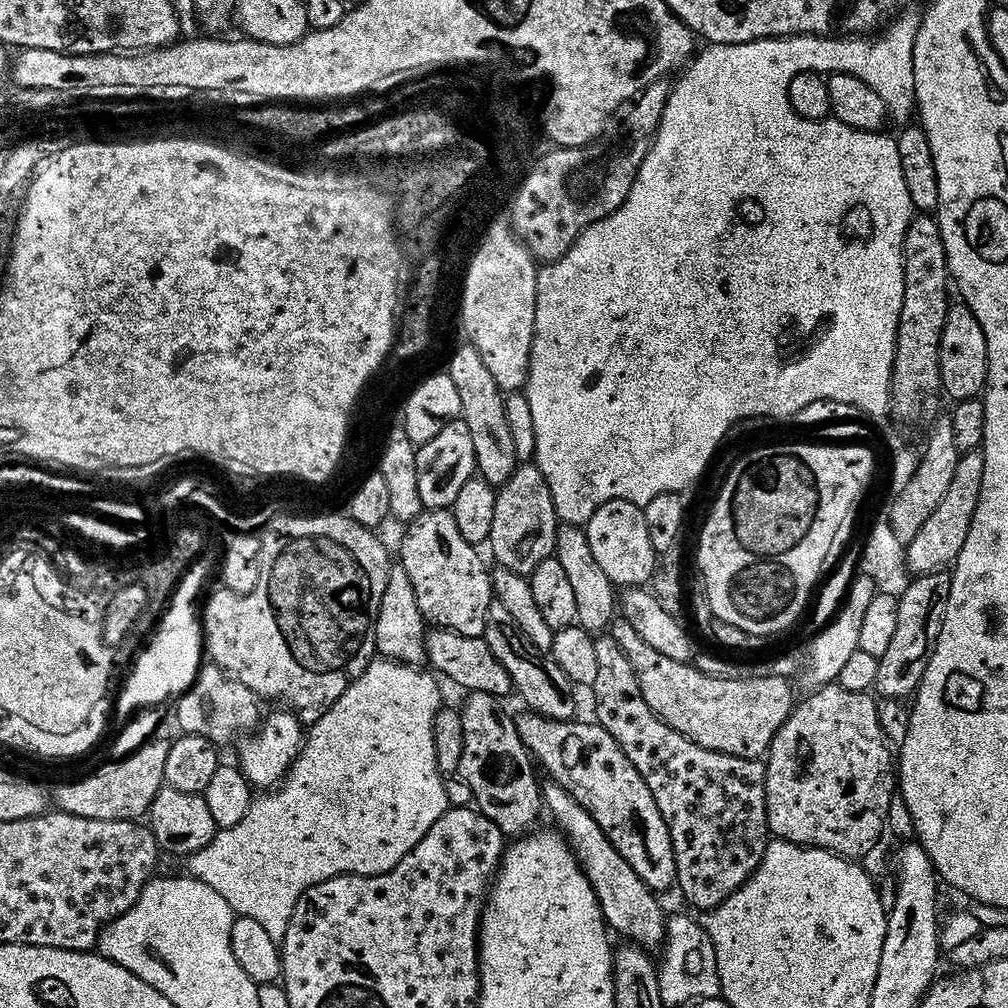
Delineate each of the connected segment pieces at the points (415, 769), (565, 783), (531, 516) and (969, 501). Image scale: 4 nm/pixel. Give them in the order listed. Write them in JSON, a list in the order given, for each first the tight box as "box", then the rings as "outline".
[{"box":[187,659,450,942],"outline":[[[373,659],[372,663],[368,665],[368,669],[349,686],[346,694],[342,694],[342,698],[338,698],[335,706],[311,725],[311,727],[313,726],[312,732],[310,728],[304,741],[304,747],[300,750],[299,758],[292,765],[292,771],[284,777],[279,787],[267,794],[257,795],[253,799],[246,818],[238,826],[217,831],[210,846],[198,850],[198,854],[187,857],[187,875],[198,882],[206,882],[206,886],[210,886],[210,890],[222,894],[222,898],[226,898],[226,902],[232,907],[237,917],[254,918],[254,922],[260,923],[270,933],[270,938],[282,942],[286,938],[286,930],[290,930],[290,918],[294,914],[296,903],[303,898],[305,892],[309,892],[314,886],[339,876],[381,876],[394,871],[426,838],[426,834],[430,834],[430,830],[434,830],[436,823],[447,814],[450,807],[449,785],[444,784],[446,776],[440,771],[436,753],[436,719],[445,707],[444,696],[440,693],[439,682],[441,683],[441,681],[431,671],[428,671],[429,673],[424,671],[428,670],[411,668],[409,664],[397,664],[395,660]]]},{"box":[515,712,679,894],"outline":[[[533,712],[515,719],[519,736],[527,747],[532,758],[548,772],[548,778],[562,786],[585,810],[594,818],[598,826],[609,838],[611,844],[633,866],[649,889],[657,894],[674,888],[679,881],[677,874],[677,858],[673,852],[673,840],[670,838],[669,827],[662,818],[661,811],[642,774],[635,769],[634,764],[626,757],[625,752],[609,732],[595,722],[580,724],[577,721],[548,720]]]},{"box":[490,463,557,577],"outline":[[[525,463],[516,469],[496,497],[490,541],[492,556],[497,560],[495,563],[519,576],[531,577],[542,563],[555,557],[557,531],[556,507],[548,480],[535,463]]]},{"box":[907,450,984,577],"outline":[[[980,450],[965,452],[960,457],[950,490],[946,491],[941,504],[927,519],[922,530],[918,531],[918,536],[907,545],[907,571],[913,577],[935,576],[938,572],[951,569],[959,561],[964,548],[968,547],[968,539],[974,530],[976,511],[983,494],[984,453]]]}]

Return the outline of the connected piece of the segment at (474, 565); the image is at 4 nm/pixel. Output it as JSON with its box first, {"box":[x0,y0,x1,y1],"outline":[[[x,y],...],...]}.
{"box":[399,511,494,639],"outline":[[[427,511],[411,521],[408,537],[400,548],[399,563],[406,570],[418,594],[418,606],[425,621],[437,629],[457,632],[468,639],[483,637],[488,631],[488,615],[494,603],[492,572],[479,556],[477,545],[462,538],[451,511]]]}

